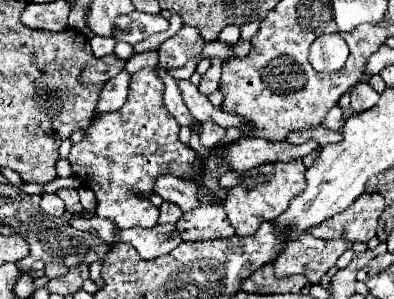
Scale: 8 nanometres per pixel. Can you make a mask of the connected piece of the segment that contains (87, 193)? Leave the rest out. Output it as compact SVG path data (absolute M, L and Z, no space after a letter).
M80 187L78 193L80 193L80 203L82 203L82 207L84 207L86 211L96 209L96 195L94 195L92 189L88 189L88 187Z

